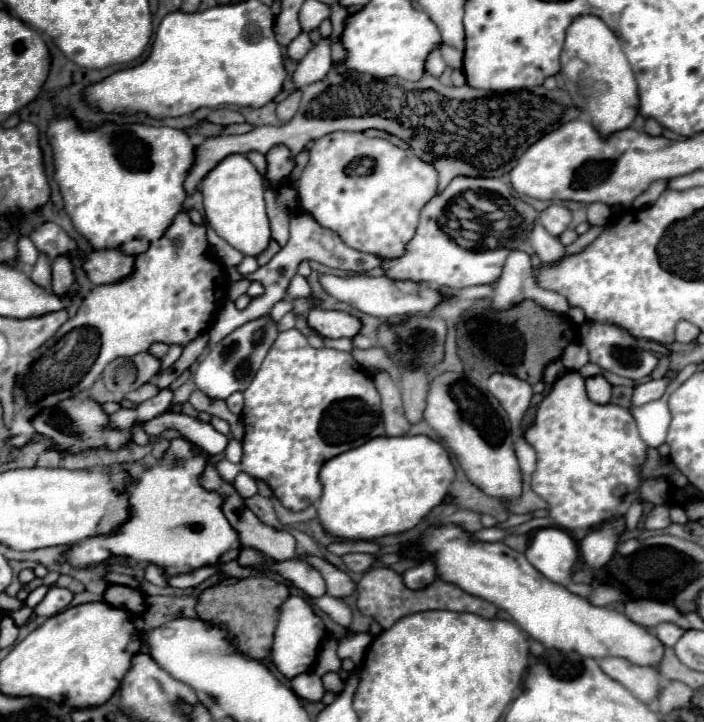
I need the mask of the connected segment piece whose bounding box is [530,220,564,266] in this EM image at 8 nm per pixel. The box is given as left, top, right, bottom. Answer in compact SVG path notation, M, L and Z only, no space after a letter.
M538 220L534 222L534 226L530 230L530 244L532 244L534 252L540 256L544 266L548 266L564 256L564 246L554 236L550 236Z

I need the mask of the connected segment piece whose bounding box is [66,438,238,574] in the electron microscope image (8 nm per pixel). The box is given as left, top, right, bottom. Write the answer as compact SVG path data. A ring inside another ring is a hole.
M174 438L166 458L154 466L134 462L128 466L136 484L128 486L132 518L112 536L94 536L72 546L66 560L76 568L106 562L110 556L126 556L136 562L154 562L166 574L190 572L208 564L216 564L220 554L226 552L238 534L224 518L220 504L222 498L198 486L196 478L202 474L208 454L190 452L190 442Z

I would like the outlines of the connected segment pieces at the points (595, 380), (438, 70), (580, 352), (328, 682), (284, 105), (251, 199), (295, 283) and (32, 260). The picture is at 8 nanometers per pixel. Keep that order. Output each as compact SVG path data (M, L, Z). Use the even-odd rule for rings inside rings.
M590 376L586 378L586 390L588 390L588 398L596 404L608 404L610 396L612 396L612 386L604 376Z
M436 46L426 58L426 72L432 74L432 76L440 76L444 72L444 68L446 68L446 62L440 54L440 46Z
M572 342L566 346L566 350L560 356L560 362L566 370L580 370L584 364L588 364L588 350L582 342Z
M328 672L322 676L322 682L324 682L324 688L326 688L326 694L322 698L324 704L330 704L342 690L344 690L344 682L342 678L336 674L336 672Z
M294 90L286 100L282 100L280 104L278 104L278 108L276 108L276 112L278 112L278 118L280 120L290 120L294 114L296 114L296 110L298 110L298 104L300 104L300 96L302 96L302 92L300 90Z
M244 154L226 156L200 182L206 222L230 246L246 256L258 256L270 242L270 224L264 208L264 180Z
M296 274L288 288L288 298L306 298L306 278Z
M26 236L18 238L18 260L22 264L30 264L30 266L36 264L36 260L38 260L38 250L32 244L32 240L26 238Z

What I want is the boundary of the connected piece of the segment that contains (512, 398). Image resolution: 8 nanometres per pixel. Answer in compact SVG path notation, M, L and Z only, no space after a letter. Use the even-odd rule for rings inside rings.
M492 374L488 378L488 390L500 400L502 408L510 416L512 438L516 440L522 434L520 426L532 398L532 386L512 374Z

